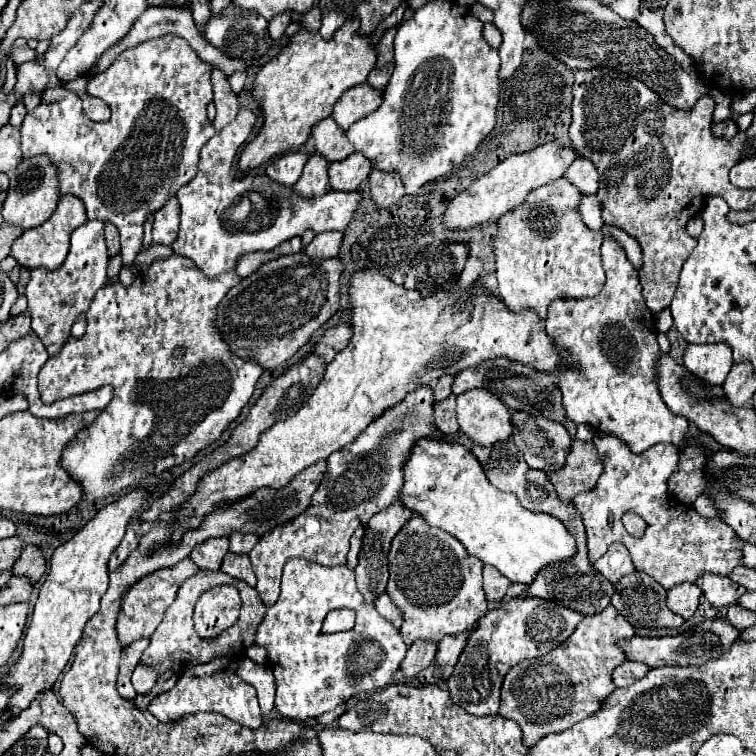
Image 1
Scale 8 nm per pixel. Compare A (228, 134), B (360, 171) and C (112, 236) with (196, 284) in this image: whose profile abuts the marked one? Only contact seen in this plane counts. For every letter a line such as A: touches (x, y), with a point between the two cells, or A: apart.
A: touches (199, 268)
B: apart
C: apart

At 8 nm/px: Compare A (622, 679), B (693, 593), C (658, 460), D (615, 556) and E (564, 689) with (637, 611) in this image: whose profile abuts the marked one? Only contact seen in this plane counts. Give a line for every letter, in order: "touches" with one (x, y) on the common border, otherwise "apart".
A: apart
B: touches (670, 609)
C: touches (652, 578)
D: touches (624, 575)
E: touches (622, 615)

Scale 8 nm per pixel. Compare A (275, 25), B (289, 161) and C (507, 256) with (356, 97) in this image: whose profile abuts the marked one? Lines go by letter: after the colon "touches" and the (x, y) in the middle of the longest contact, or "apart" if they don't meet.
A: apart
B: apart
C: apart

